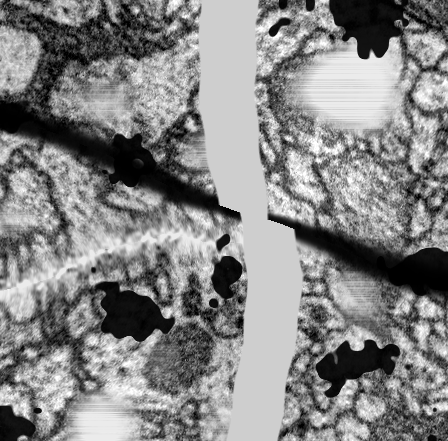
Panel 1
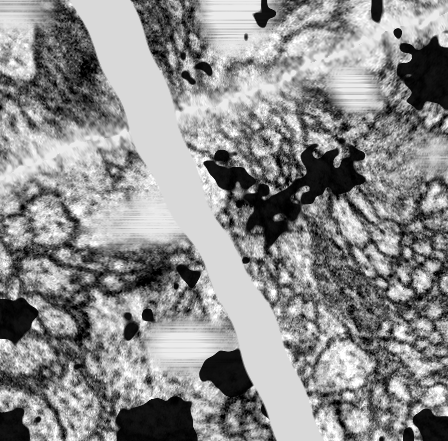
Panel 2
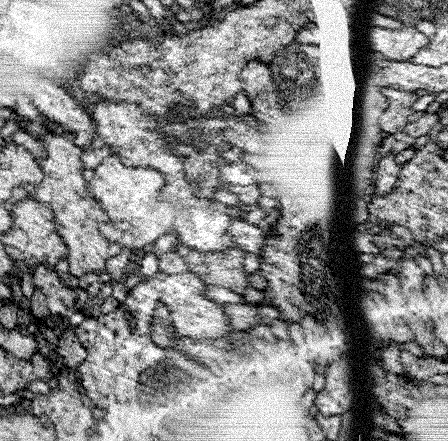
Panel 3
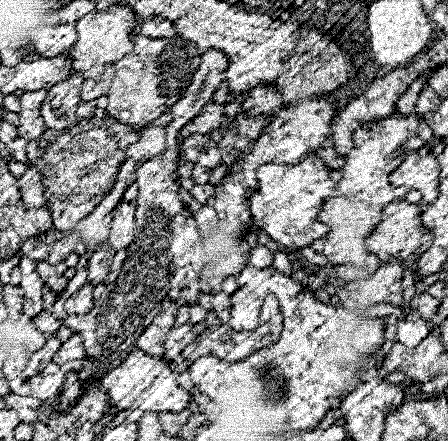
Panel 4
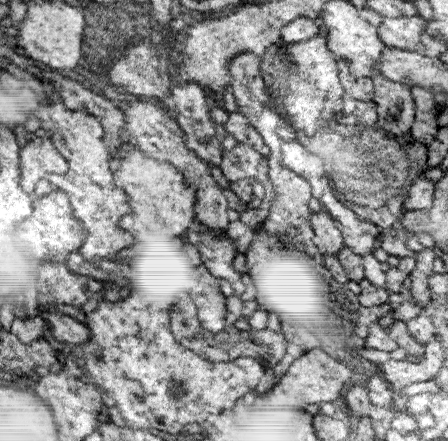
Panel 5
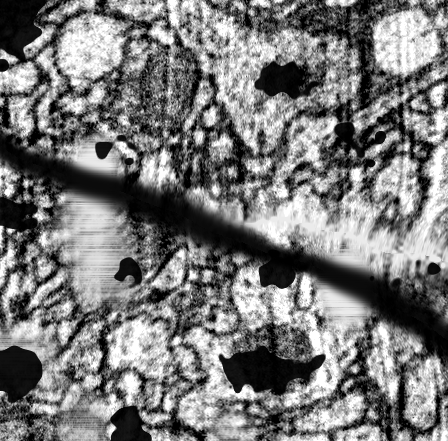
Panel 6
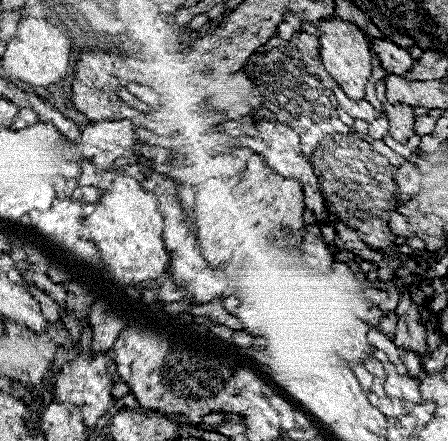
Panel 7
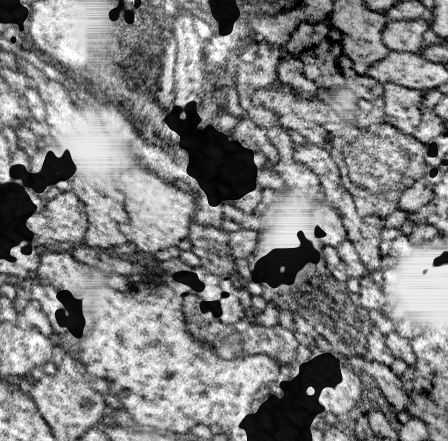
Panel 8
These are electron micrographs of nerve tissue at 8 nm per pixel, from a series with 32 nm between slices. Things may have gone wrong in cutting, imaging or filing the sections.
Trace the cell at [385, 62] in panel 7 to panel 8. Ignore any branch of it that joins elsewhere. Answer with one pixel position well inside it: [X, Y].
[401, 36]

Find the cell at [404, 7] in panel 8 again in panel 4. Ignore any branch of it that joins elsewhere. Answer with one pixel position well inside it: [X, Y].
[71, 13]

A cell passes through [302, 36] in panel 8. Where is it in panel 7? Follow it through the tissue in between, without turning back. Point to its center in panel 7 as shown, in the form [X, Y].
[291, 23]

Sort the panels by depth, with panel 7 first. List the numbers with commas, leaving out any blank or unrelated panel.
7, 6, 1, 3, 4, 5, 2, 8

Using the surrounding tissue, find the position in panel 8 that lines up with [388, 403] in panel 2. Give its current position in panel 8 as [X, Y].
[372, 432]

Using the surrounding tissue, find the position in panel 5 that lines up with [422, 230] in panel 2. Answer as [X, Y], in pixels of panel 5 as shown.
[400, 230]

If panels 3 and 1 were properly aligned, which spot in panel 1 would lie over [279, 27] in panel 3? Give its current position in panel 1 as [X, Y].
[282, 42]

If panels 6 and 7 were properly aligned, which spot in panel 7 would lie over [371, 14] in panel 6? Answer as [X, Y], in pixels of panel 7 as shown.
[75, 32]

